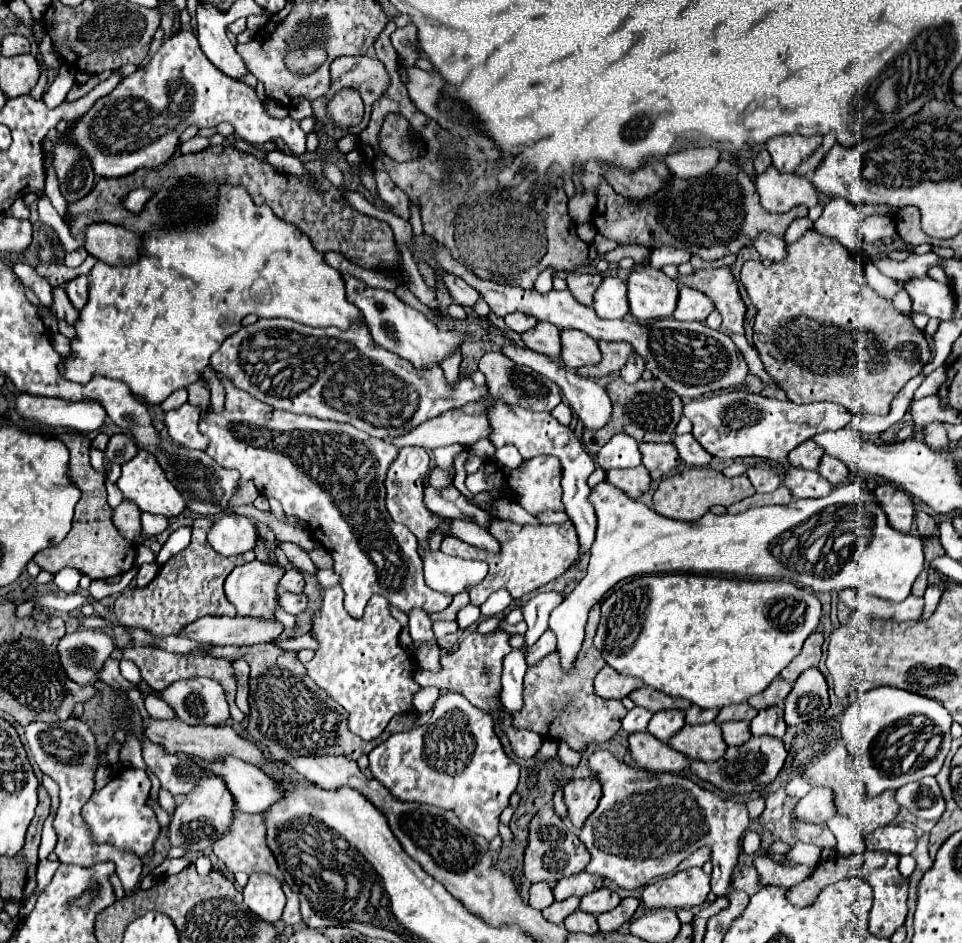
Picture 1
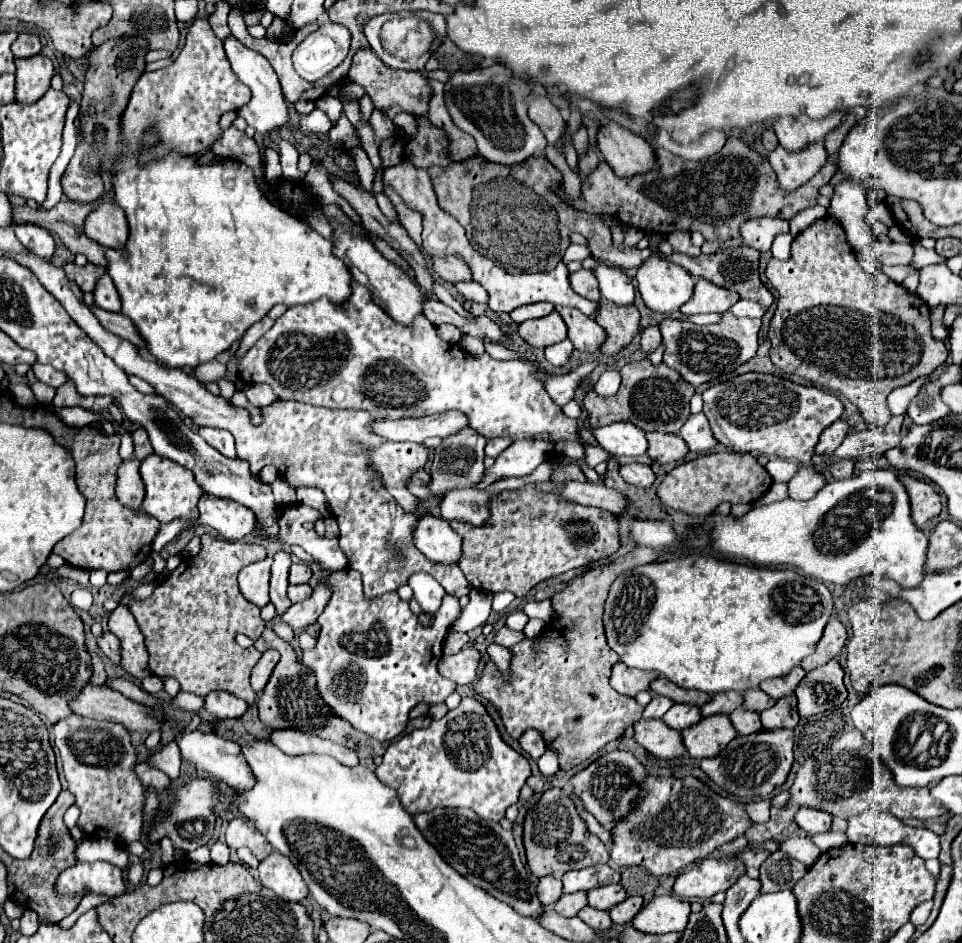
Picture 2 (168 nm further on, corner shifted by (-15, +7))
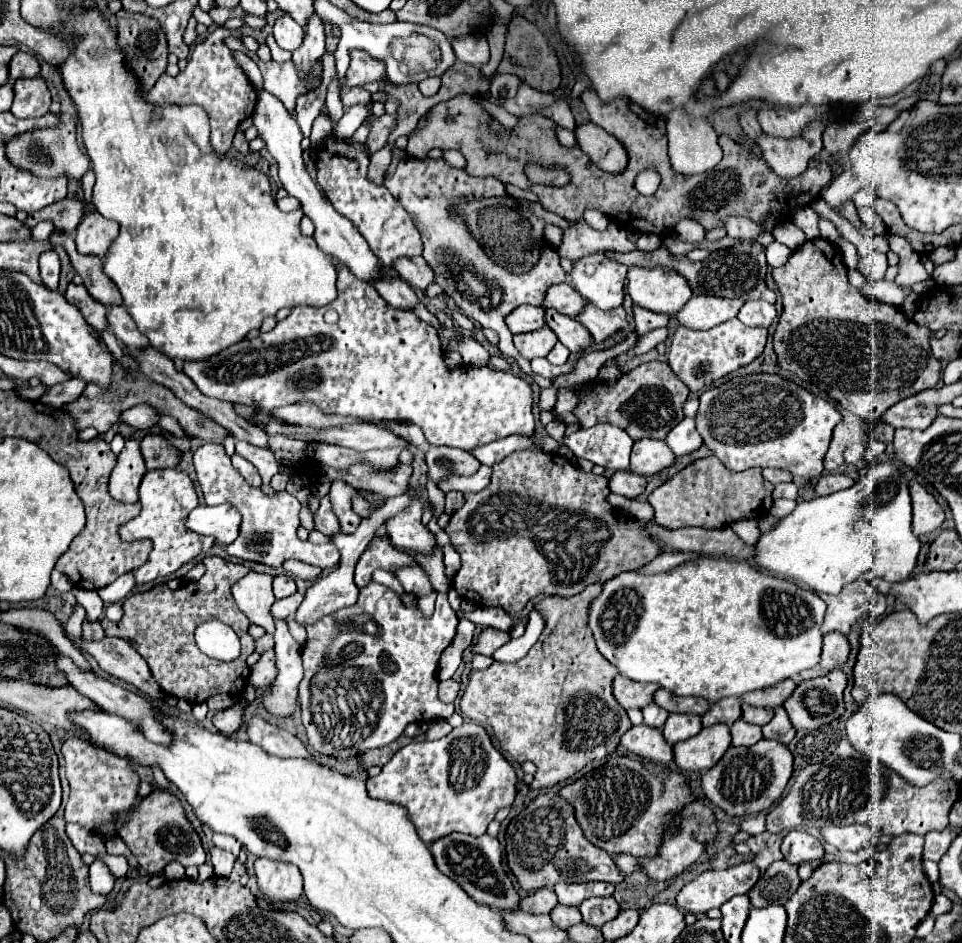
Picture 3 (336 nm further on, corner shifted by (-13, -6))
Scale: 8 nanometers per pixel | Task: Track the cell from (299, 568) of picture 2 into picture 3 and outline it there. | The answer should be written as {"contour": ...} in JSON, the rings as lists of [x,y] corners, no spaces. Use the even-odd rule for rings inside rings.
{"contour":[[[280,574],[280,576],[274,578],[274,596],[276,598],[284,598],[284,596],[290,596],[294,592],[298,592],[298,588],[296,588],[296,582],[290,576]]]}

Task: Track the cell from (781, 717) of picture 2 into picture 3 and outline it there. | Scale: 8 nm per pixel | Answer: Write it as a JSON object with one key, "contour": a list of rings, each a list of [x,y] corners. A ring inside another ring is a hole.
{"contour":[[[782,706],[776,708],[774,712],[776,712],[774,718],[768,724],[762,726],[762,734],[768,740],[790,744],[794,734],[796,734],[796,730],[794,730],[794,726],[792,726],[792,722],[790,722],[790,718],[788,718],[788,714],[786,714],[786,710]]]}

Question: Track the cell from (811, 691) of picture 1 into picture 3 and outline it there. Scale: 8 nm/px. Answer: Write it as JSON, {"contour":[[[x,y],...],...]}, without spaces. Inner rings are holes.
{"contour":[[[832,670],[822,678],[800,682],[792,698],[784,702],[784,708],[796,728],[812,730],[844,714],[844,688],[844,672]]]}

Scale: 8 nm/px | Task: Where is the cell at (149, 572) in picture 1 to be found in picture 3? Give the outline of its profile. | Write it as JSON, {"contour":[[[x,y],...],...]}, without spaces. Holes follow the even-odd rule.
{"contour":[[[106,636],[102,642],[80,640],[78,648],[88,650],[104,672],[136,686],[144,696],[150,696],[152,700],[162,698],[162,690],[154,682],[150,668],[146,666],[146,660],[134,650],[130,642],[122,638]]]}

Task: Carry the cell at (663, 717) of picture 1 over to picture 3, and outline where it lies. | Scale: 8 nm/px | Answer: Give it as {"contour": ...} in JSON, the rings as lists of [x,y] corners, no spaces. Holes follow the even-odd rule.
{"contour":[[[670,714],[664,726],[664,738],[674,746],[676,742],[700,734],[700,730],[702,730],[702,722],[698,714]]]}

